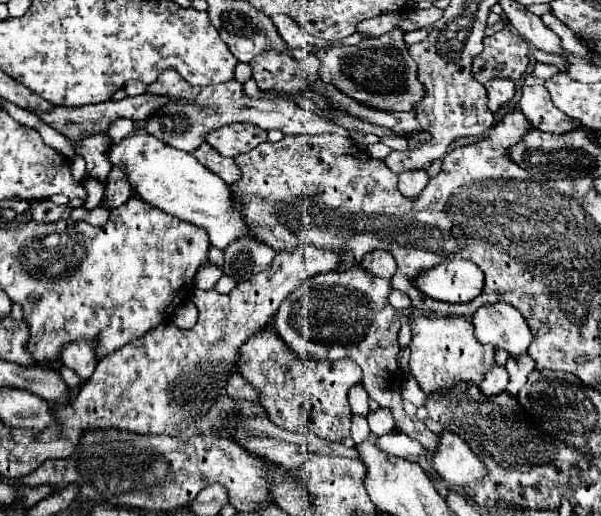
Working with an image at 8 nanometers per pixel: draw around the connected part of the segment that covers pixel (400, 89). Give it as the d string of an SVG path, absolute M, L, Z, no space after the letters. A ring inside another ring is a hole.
M395 28L357 46L329 46L325 50L307 46L307 52L315 52L321 58L321 80L325 84L333 84L345 96L361 100L361 104L369 104L369 108L381 108L383 112L403 112L413 110L425 92L417 80L417 66L405 48L403 36L405 30Z

